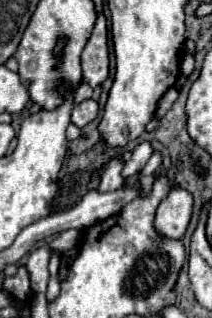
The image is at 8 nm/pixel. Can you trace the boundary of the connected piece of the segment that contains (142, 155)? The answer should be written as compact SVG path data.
M141 141L141 143L139 143L135 149L133 149L133 155L131 155L131 159L125 163L123 177L129 177L129 175L135 175L135 173L139 173L139 171L145 167L147 159L151 157L151 153L153 153L153 147L151 147L151 143L149 143L149 141Z

